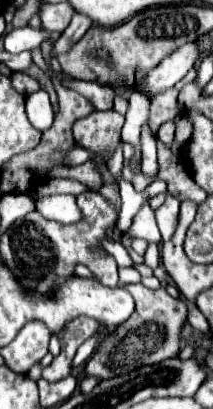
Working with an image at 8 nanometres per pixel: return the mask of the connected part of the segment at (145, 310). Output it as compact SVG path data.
M126 284L124 288L132 294L136 310L116 328L116 332L106 334L100 340L96 352L86 362L86 374L94 374L98 378L114 378L118 374L126 374L144 364L150 364L150 360L162 362L180 352L180 330L188 314L186 302L168 296L164 288L150 290L144 284Z

